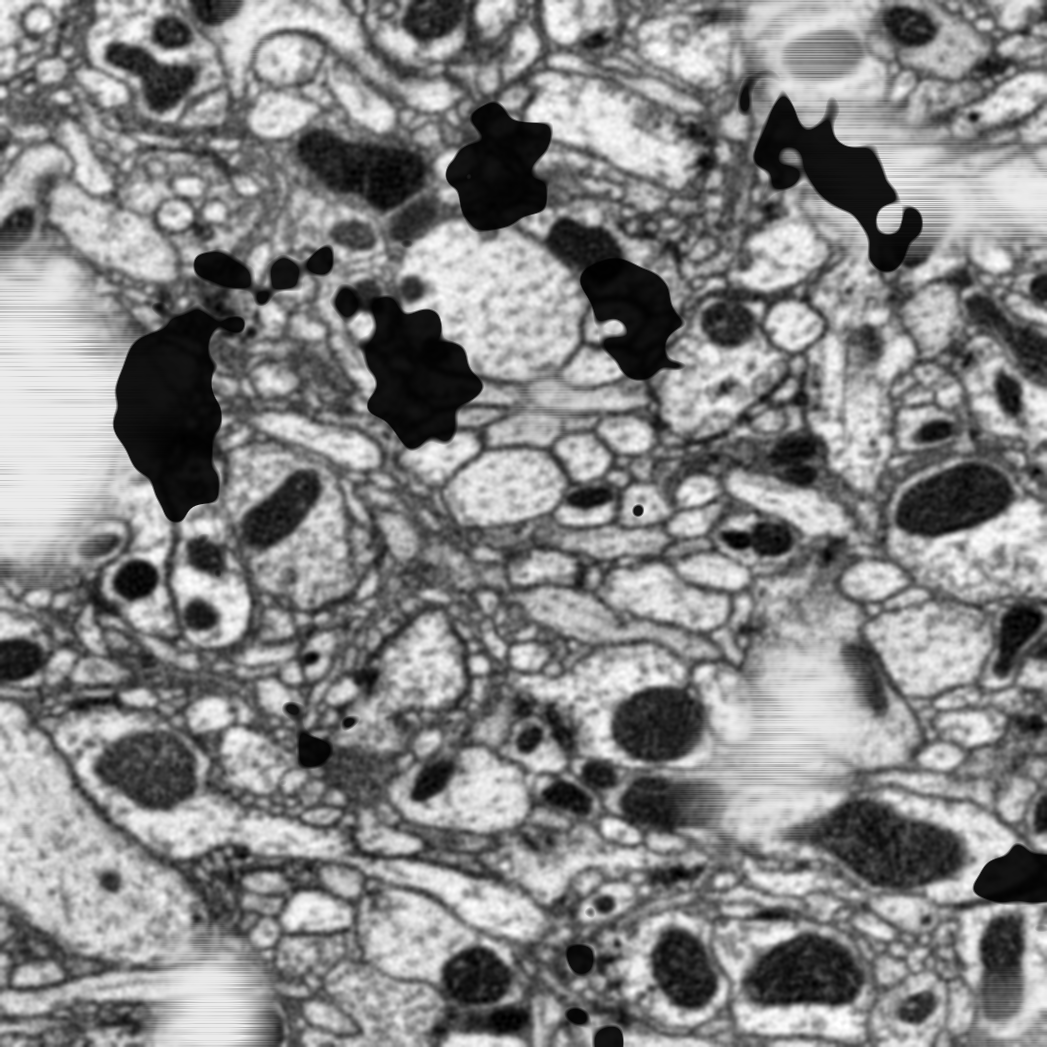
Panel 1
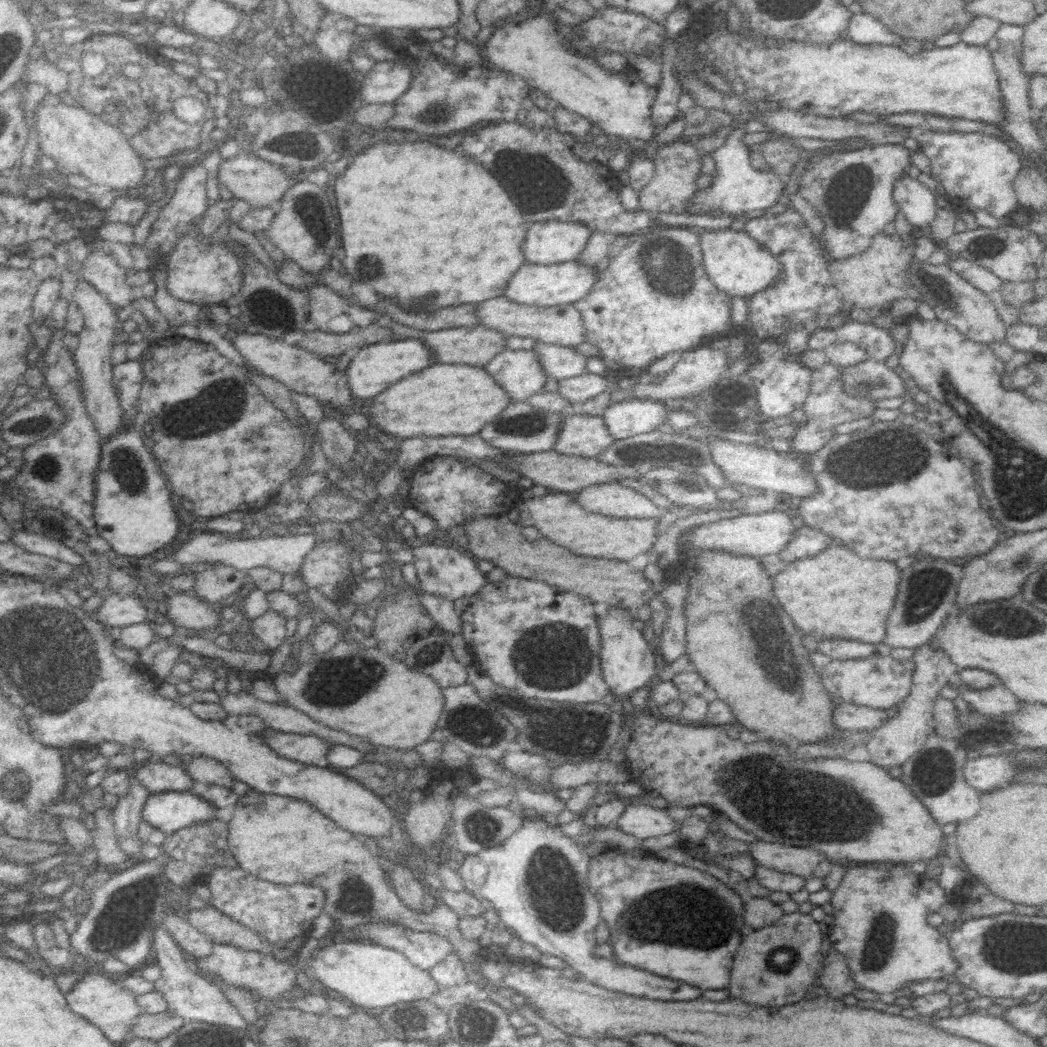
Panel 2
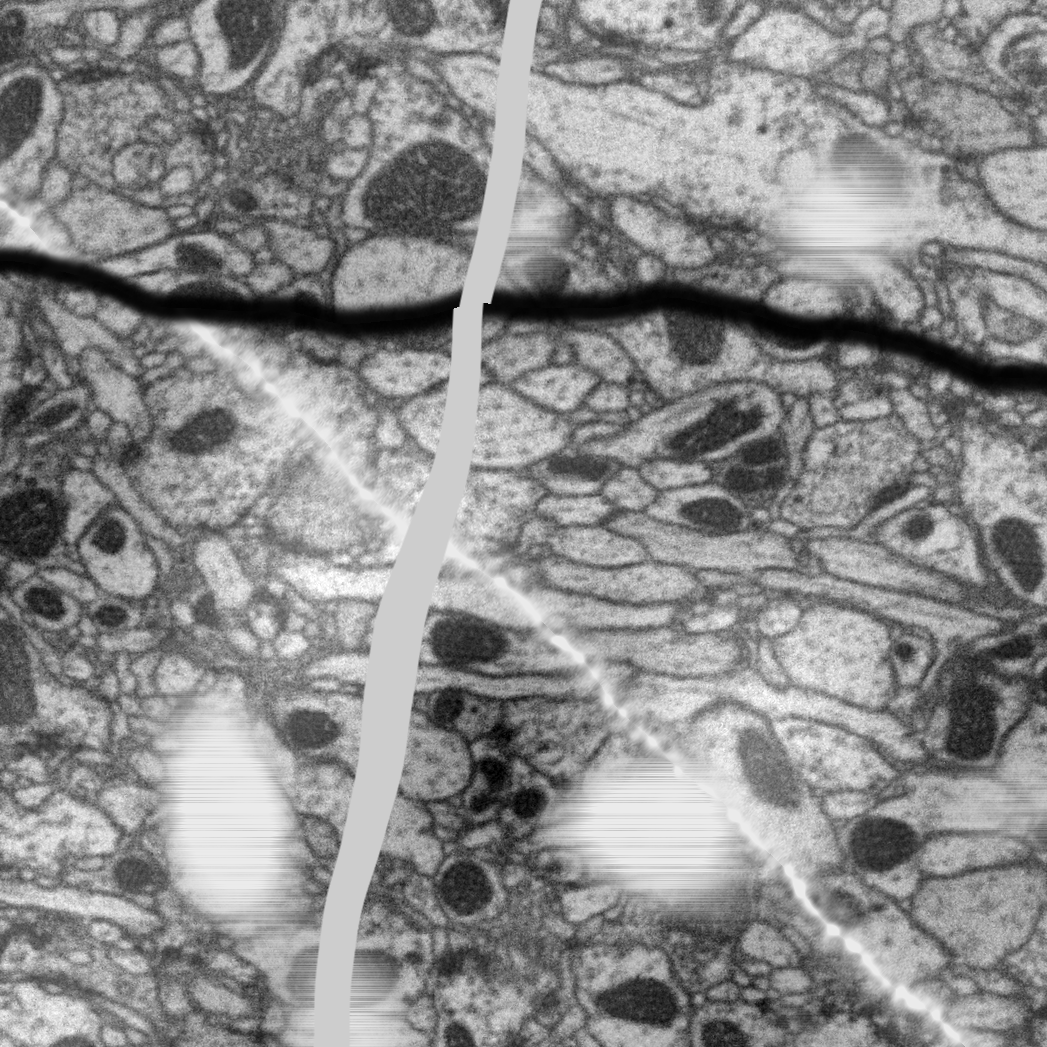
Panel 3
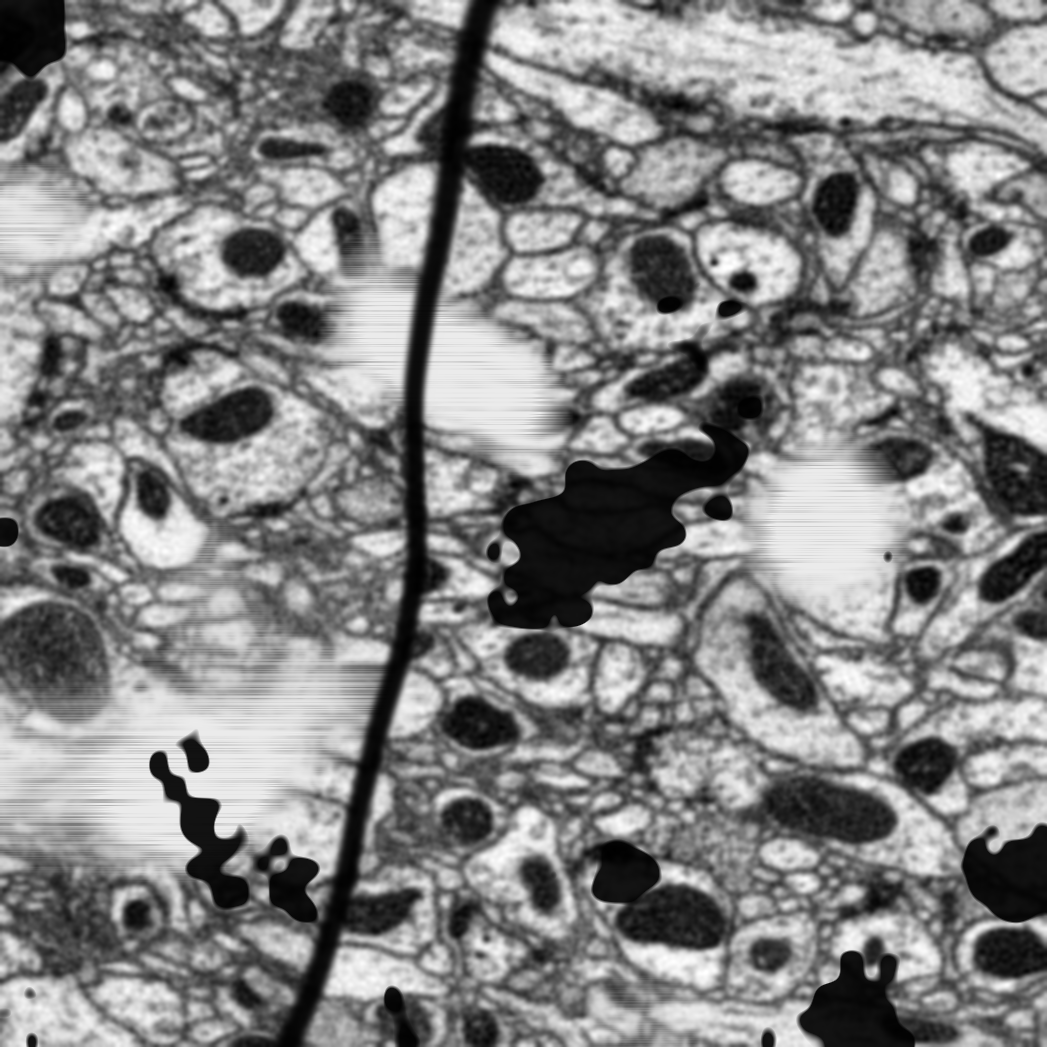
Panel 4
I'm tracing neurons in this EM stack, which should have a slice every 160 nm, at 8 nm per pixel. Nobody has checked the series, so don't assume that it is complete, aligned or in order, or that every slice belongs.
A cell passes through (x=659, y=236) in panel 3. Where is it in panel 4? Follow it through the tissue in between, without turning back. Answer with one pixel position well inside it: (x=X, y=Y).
(x=595, y=109)

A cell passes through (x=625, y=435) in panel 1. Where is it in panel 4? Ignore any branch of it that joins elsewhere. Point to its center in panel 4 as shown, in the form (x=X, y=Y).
(x=563, y=358)

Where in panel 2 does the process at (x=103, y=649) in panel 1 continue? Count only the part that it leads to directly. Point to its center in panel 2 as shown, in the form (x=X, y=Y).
(x=35, y=543)

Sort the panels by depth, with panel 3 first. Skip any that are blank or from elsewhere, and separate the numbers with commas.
3, 4, 2, 1

